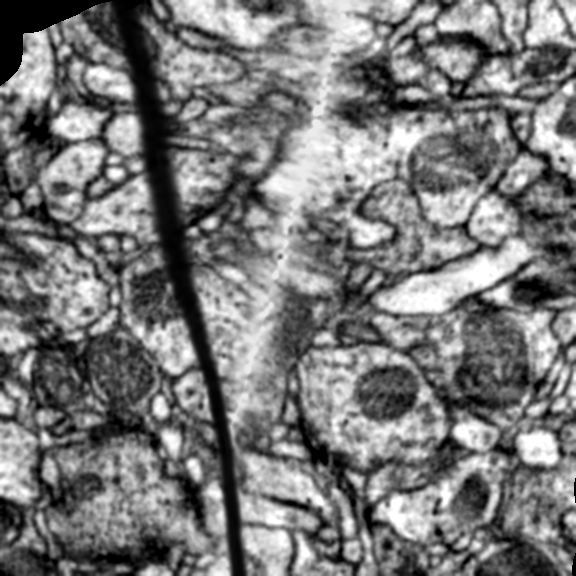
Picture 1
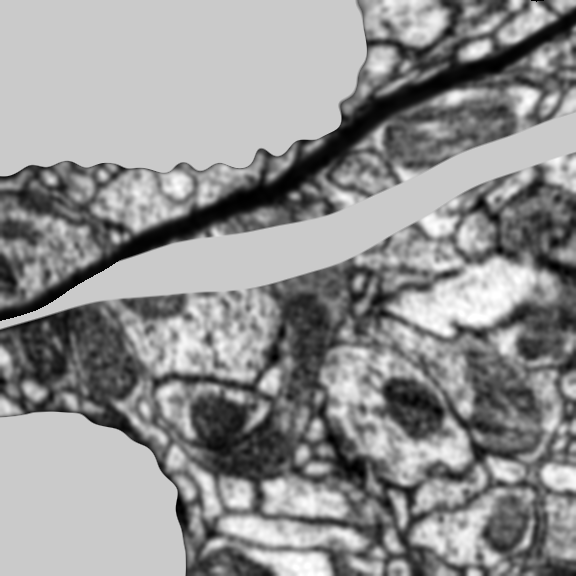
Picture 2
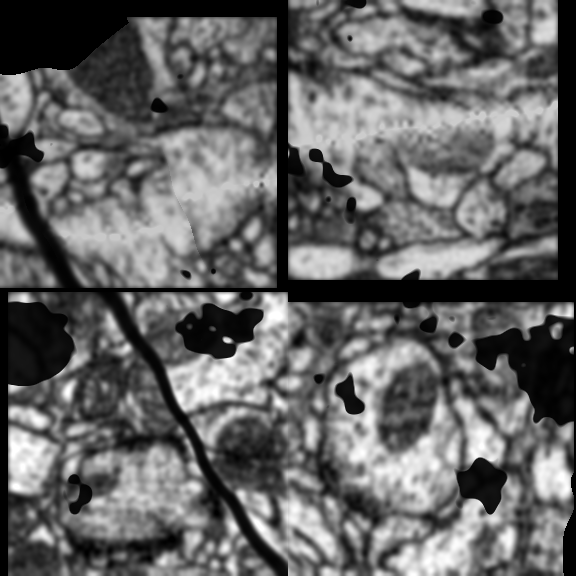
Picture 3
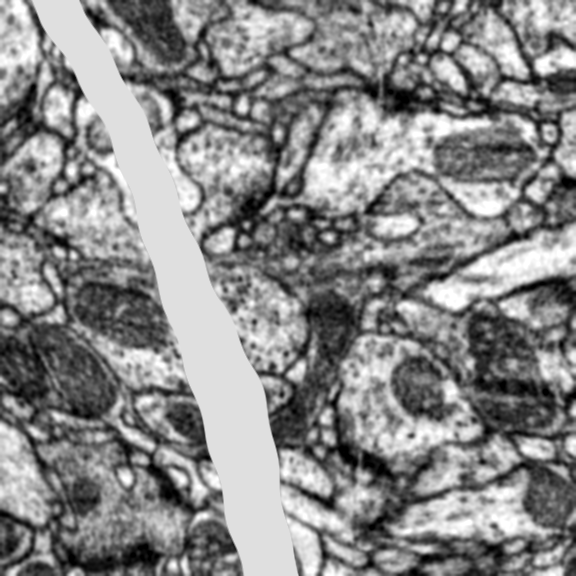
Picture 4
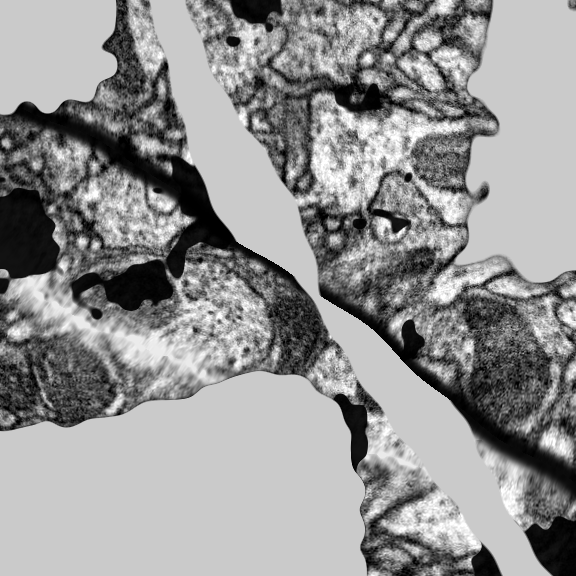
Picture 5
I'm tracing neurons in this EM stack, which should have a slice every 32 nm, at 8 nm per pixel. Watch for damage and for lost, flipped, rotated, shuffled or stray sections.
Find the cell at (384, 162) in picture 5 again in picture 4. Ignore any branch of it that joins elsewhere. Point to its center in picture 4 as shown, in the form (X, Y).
(483, 156)

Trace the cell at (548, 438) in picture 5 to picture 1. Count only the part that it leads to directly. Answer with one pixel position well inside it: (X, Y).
(539, 448)

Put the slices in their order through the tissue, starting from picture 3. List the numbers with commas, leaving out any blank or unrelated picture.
3, 1, 2, 4, 5

